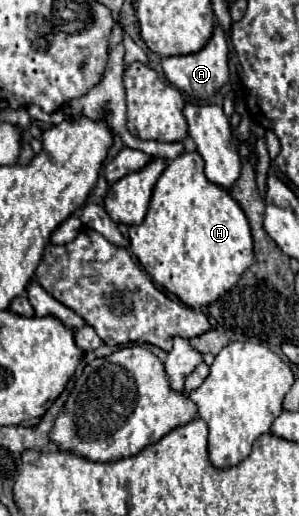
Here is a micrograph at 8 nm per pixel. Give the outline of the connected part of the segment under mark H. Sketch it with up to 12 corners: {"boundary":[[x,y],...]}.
{"boundary":[[197,152],[169,162],[143,224],[147,274],[209,306],[255,262],[251,228]]}

